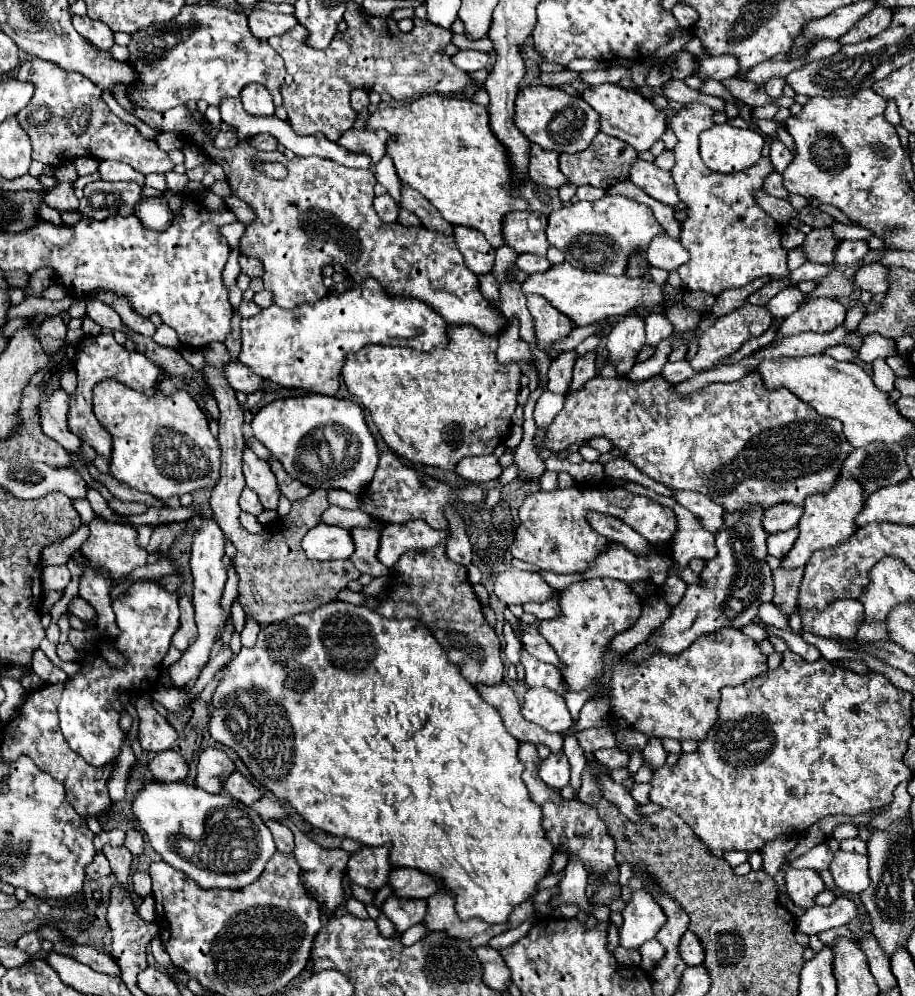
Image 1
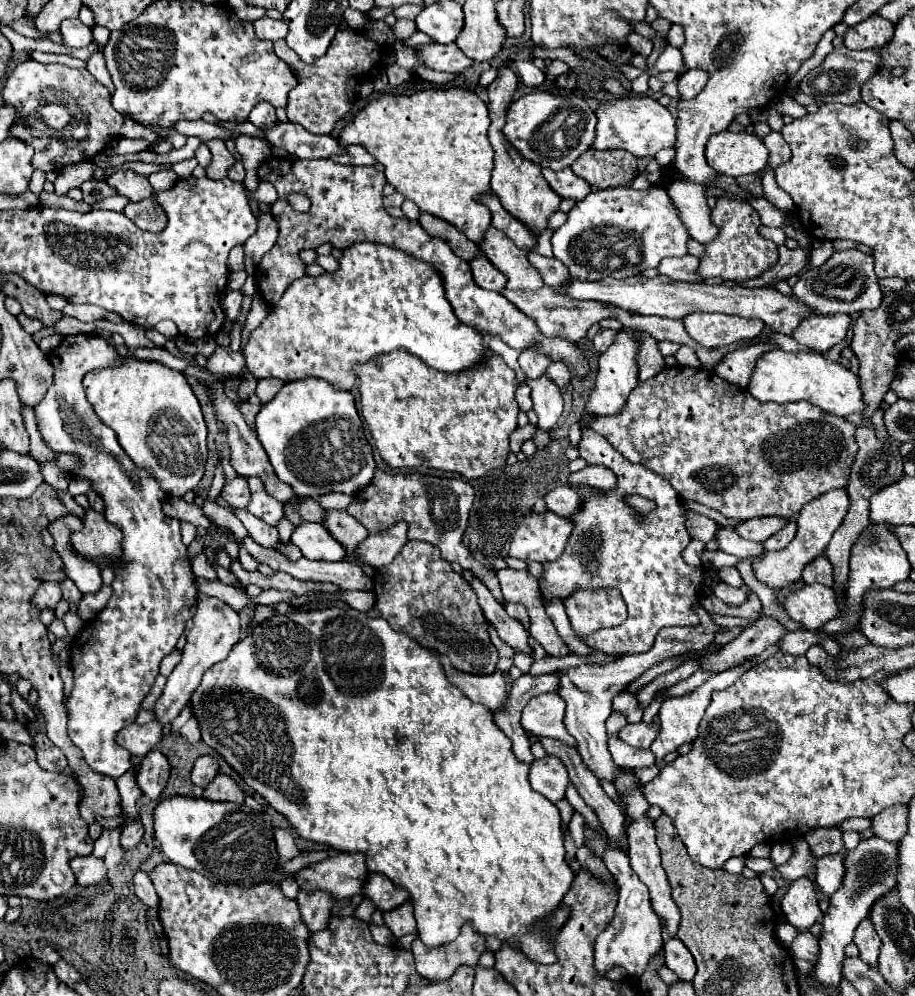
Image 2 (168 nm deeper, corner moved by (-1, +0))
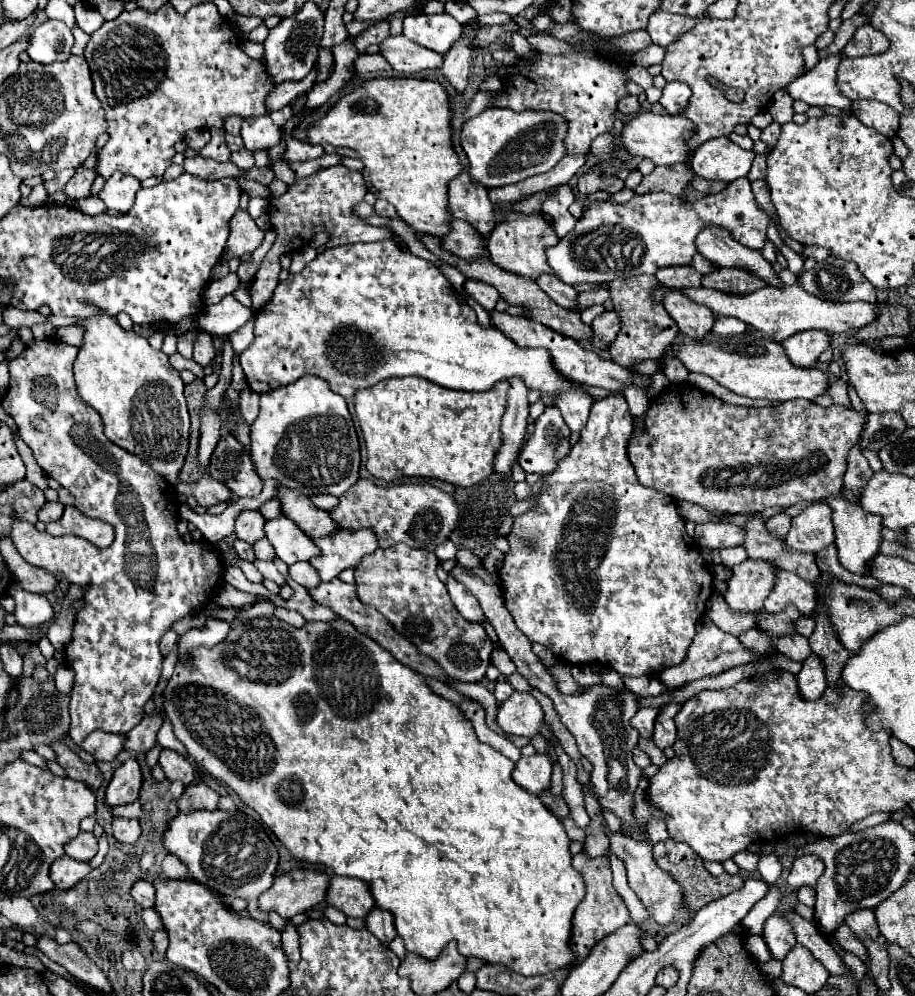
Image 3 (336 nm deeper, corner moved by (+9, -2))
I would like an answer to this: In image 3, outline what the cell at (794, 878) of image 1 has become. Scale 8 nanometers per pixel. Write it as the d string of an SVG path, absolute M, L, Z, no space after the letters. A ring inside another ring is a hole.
M774 911L764 925L762 937L772 953L774 959L784 959L786 953L796 945L796 935L792 923L788 923L786 915L782 911Z

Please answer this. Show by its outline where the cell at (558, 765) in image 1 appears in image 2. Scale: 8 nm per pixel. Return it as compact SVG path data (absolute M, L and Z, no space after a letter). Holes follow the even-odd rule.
M546 755L544 759L534 759L530 765L528 779L532 789L542 793L552 803L564 799L566 785L570 783L564 763L552 755Z

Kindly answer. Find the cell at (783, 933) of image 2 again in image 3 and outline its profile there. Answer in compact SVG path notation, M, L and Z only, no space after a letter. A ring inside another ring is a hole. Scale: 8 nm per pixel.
M748 935L746 949L750 951L750 955L754 955L754 959L758 959L758 963L766 963L772 959L772 953L762 935Z

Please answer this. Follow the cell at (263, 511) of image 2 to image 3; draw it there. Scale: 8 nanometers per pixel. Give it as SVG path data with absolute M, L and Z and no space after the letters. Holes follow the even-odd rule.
M240 511L236 517L234 533L244 541L254 543L264 537L264 525L266 525L266 519L262 517L260 511Z

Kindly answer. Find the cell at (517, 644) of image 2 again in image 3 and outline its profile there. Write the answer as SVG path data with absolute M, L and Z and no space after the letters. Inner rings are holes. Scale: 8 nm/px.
M450 577L448 583L446 583L446 587L448 587L448 593L450 593L456 609L460 611L460 615L462 615L464 619L468 619L468 621L472 621L472 623L482 623L482 621L486 619L484 613L480 611L478 601L474 599L474 595L470 595L456 579Z

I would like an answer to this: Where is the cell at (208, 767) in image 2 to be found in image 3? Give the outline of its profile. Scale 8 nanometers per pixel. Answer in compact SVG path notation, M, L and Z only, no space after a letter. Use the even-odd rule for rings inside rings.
M164 749L160 753L160 759L158 761L160 761L160 765L162 765L162 769L164 769L164 773L166 773L166 777L170 781L176 781L178 779L184 785L190 785L194 781L194 777L196 777L192 763L188 759L184 759L182 755L170 751L170 749Z

